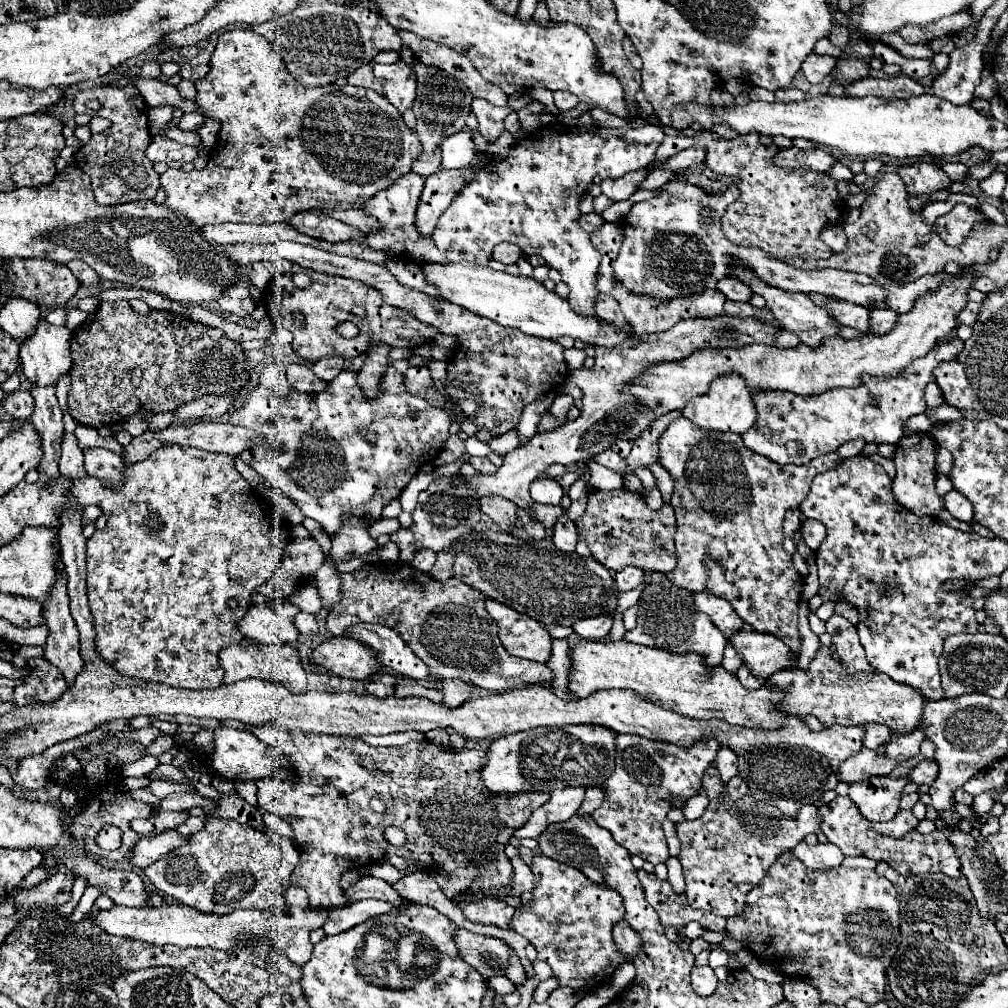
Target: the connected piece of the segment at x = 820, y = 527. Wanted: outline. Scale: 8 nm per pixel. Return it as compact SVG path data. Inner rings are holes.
M807 519L801 527L801 535L803 535L803 541L807 543L807 547L811 551L817 551L817 547L821 545L821 541L825 539L825 525L819 523L819 521L813 521L813 519Z

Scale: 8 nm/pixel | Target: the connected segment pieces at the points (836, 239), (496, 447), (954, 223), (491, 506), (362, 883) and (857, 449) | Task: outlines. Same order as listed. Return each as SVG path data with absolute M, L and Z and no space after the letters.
M829 227L829 229L825 229L825 231L821 233L821 239L823 239L835 253L843 251L845 245L847 245L847 237L845 237L845 233L841 231L841 227Z
M511 429L511 431L507 431L505 435L499 435L499 437L491 439L491 443L489 443L489 447L491 447L495 453L499 453L499 455L509 453L509 451L517 449L519 445L521 445L521 439L519 439L517 429Z
M957 203L947 215L939 217L933 225L933 231L949 245L957 247L965 241L965 237L969 235L973 223L983 221L983 215L979 213L979 209L971 209L963 203Z
M499 496L480 499L480 510L498 524L502 531L511 533L512 530L521 530L516 527L517 505L508 499Z
M361 877L355 885L345 889L345 897L347 897L347 903L355 903L361 899L383 899L389 903L403 901L403 897L389 883L377 877Z
M853 439L853 441L845 443L845 445L841 445L837 451L839 451L839 455L841 455L843 459L847 459L847 457L859 455L863 447L865 447L865 441L863 441L863 439Z

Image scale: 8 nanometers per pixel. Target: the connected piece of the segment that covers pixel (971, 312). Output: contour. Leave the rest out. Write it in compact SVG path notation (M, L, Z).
M969 301L967 303L967 307L959 313L959 323L965 323L965 325L973 325L975 321L977 321L977 313L979 313L979 309L981 309L981 303L973 303L973 301Z

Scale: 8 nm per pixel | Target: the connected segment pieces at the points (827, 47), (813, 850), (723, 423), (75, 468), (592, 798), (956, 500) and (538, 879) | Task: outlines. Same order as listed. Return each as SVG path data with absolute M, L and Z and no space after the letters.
M828 38L819 40L815 45L813 52L819 55L831 55L835 58L839 58L842 54L842 50L833 45Z
M799 843L795 849L793 849L793 855L797 859L801 859L803 863L807 863L807 867L839 867L841 861L845 859L845 855L841 853L841 849L837 845L831 845L831 843L817 843L817 845L807 845L807 843Z
M721 375L719 379L711 381L709 391L701 397L691 399L685 409L683 415L695 423L701 429L713 429L713 431L731 431L731 433L739 433L743 435L745 431L749 431L749 427L755 423L757 419L757 409L753 405L751 399L751 389L747 387L745 379L741 375Z
M65 433L63 453L59 459L59 471L65 479L73 479L73 481L83 479L87 475L85 467L83 467L83 451L79 449L73 433Z
M591 787L591 789L585 791L585 799L583 799L581 807L577 809L577 815L581 815L581 817L591 815L601 803L603 803L603 789L601 787Z
M949 491L949 493L943 497L943 501L945 501L945 509L947 509L955 519L965 521L965 523L971 523L971 519L973 519L973 507L971 507L971 503L969 503L965 497L961 497L957 491Z
M533 853L533 873L533 901L523 903L515 911L509 929L523 935L537 949L537 959L553 969L559 987L571 987L577 991L597 989L627 961L627 955L617 949L611 935L613 925L619 923L625 913L621 897L611 887L595 885L583 877L581 871L573 867L565 869L563 863L541 853Z

